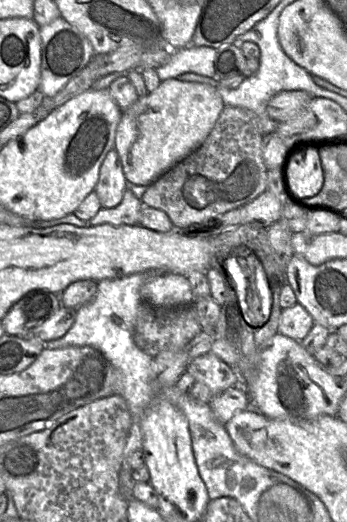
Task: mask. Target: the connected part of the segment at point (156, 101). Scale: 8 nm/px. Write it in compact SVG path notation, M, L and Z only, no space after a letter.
M170 78L122 112L116 129L115 149L127 182L150 186L198 149L211 133L223 108L223 100L211 85Z

